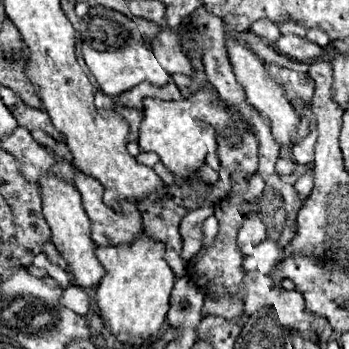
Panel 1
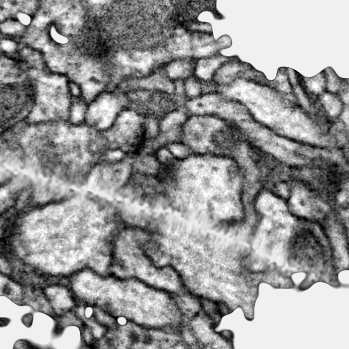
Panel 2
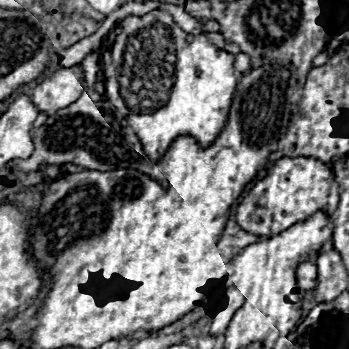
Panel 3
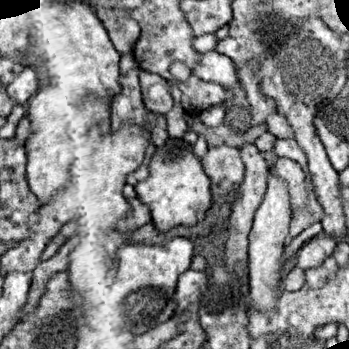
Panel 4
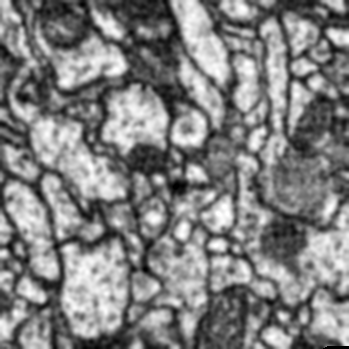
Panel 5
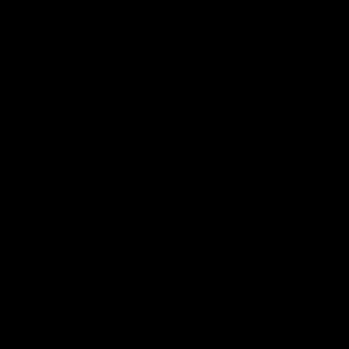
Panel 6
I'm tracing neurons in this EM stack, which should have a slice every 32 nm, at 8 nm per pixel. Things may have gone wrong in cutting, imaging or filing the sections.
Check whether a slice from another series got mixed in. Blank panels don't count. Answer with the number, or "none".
3

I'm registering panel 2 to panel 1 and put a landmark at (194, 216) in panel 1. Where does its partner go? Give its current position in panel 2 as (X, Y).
(124, 173)

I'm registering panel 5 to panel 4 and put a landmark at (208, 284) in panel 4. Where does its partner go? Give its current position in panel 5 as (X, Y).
(130, 21)

